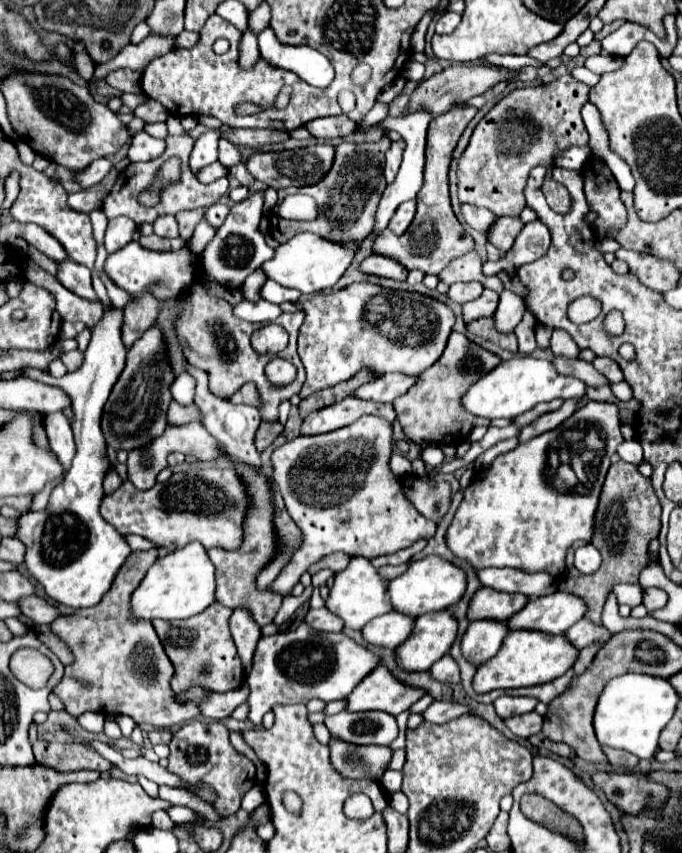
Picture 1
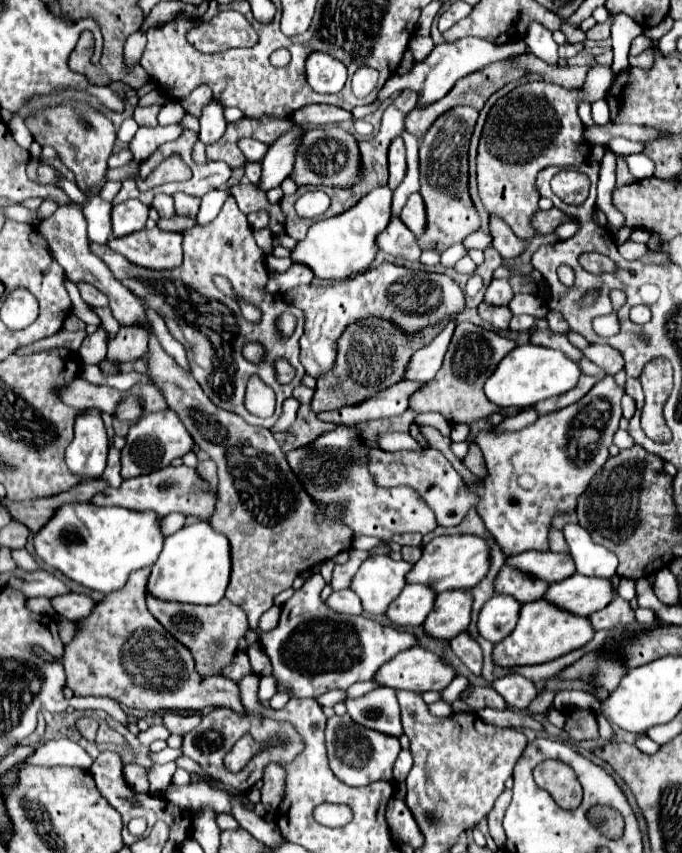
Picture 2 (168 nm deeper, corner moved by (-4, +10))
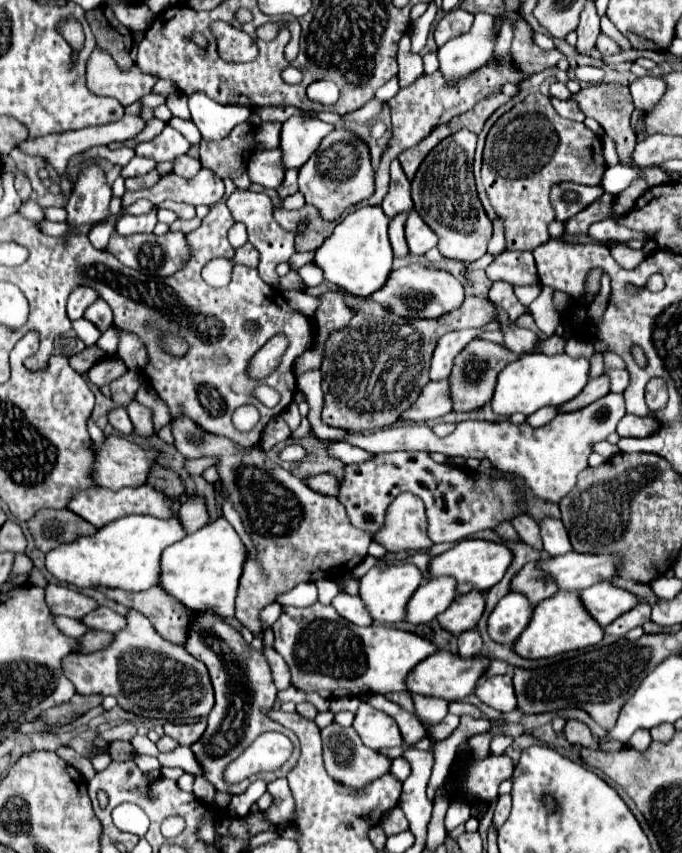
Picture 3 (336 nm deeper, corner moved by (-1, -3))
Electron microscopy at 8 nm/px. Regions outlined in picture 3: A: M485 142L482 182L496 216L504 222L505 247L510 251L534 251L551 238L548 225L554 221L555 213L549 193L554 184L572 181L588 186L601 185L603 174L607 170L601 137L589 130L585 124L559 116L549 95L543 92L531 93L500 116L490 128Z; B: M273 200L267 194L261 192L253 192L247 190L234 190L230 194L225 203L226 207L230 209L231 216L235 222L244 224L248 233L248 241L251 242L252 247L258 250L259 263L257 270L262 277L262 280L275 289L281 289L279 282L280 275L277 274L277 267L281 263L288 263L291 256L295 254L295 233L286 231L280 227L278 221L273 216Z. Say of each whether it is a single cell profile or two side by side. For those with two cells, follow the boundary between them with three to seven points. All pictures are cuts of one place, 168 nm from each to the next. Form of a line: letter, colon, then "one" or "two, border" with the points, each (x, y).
A: one
B: one

